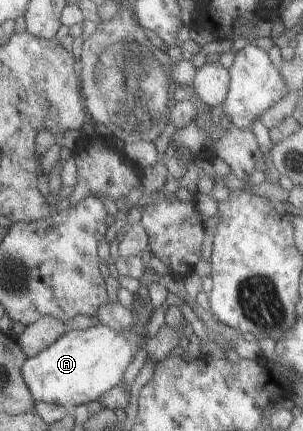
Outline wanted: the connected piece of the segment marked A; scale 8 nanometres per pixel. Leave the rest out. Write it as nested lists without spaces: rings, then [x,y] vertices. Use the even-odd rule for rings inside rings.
[[[134,295],[130,313],[132,325],[126,333],[116,333],[98,323],[85,329],[64,332],[54,343],[32,357],[27,357],[20,366],[20,375],[34,402],[54,403],[74,409],[75,406],[96,400],[98,395],[121,383],[126,367],[140,350],[151,311],[146,311],[138,295]],[[138,300],[139,307],[134,303]]]

